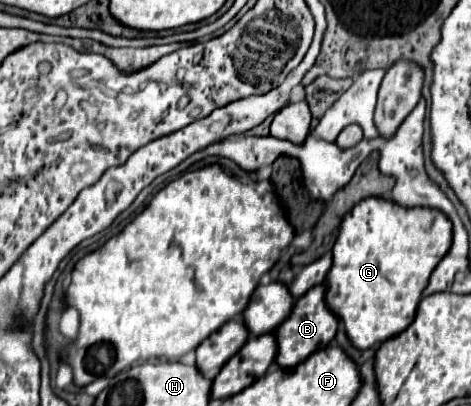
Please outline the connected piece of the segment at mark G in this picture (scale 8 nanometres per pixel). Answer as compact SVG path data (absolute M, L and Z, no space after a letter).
M367 197L347 213L333 247L333 267L327 277L327 305L337 313L357 349L369 349L379 341L387 341L413 323L429 277L451 249L451 243L453 223L439 209L403 207L385 197Z

